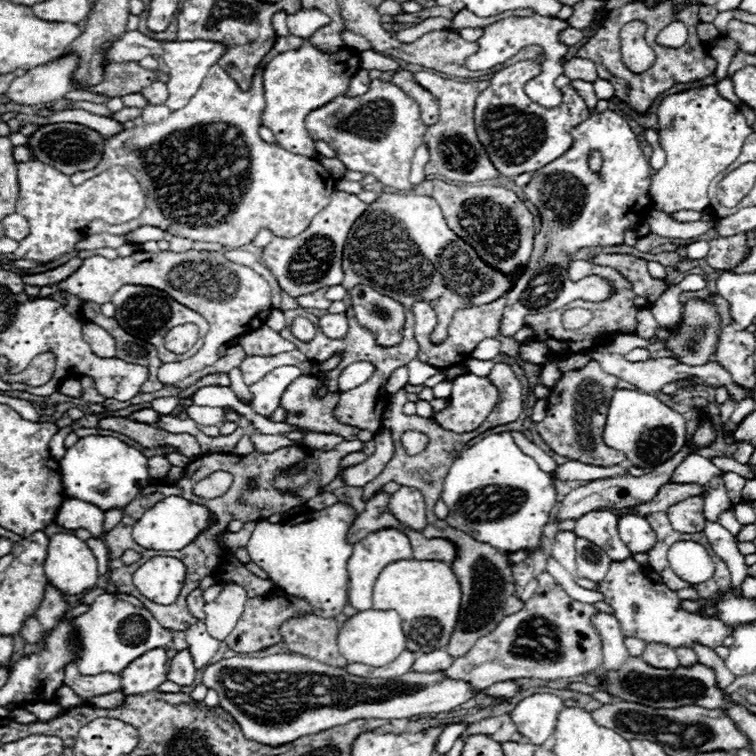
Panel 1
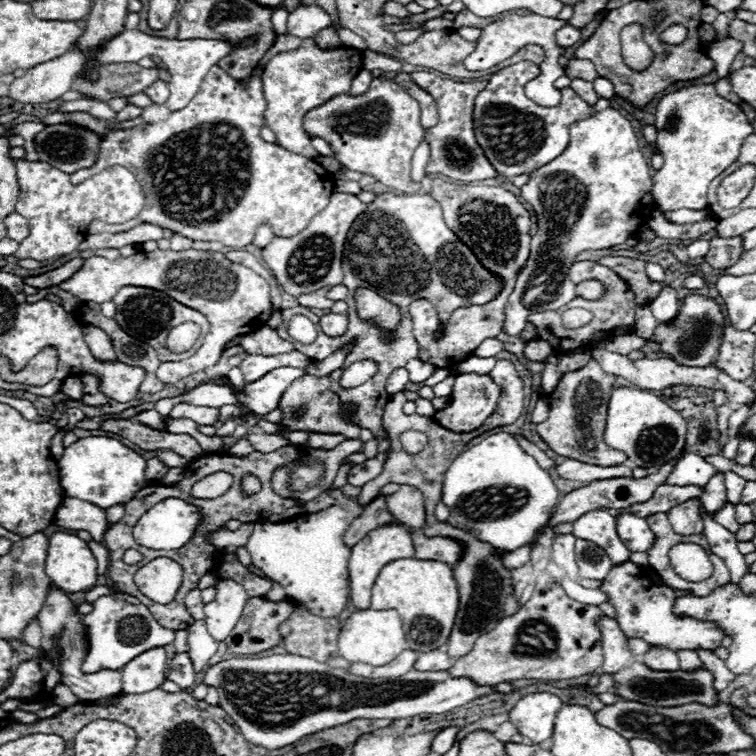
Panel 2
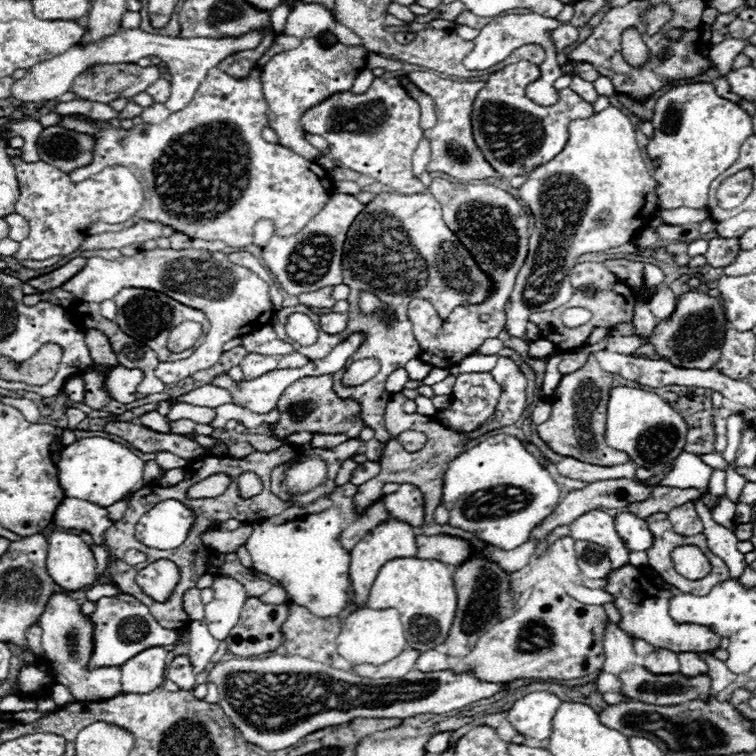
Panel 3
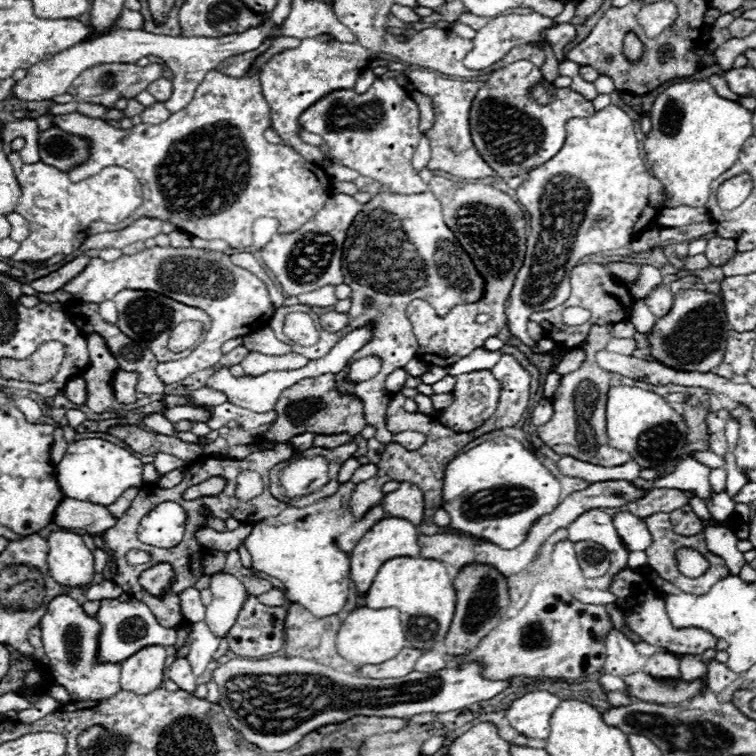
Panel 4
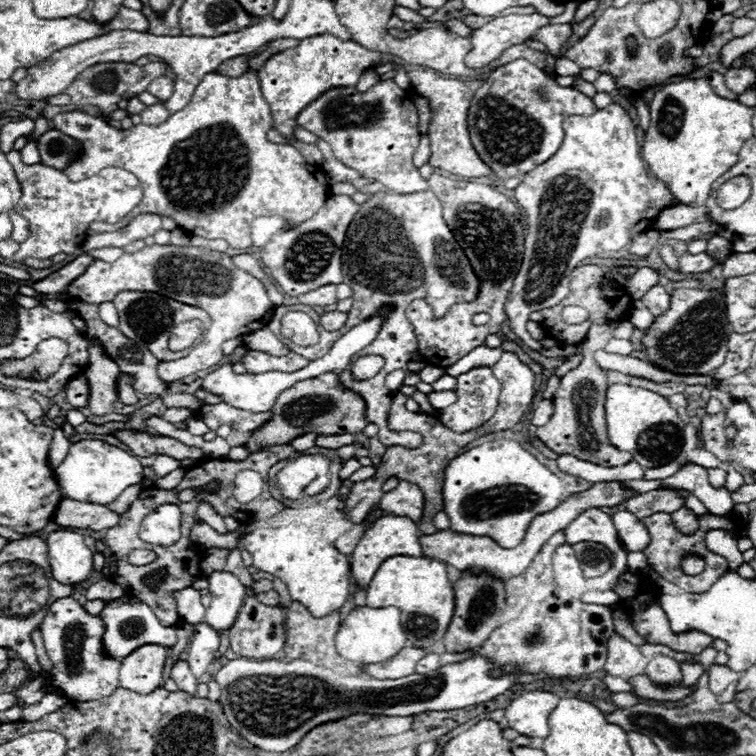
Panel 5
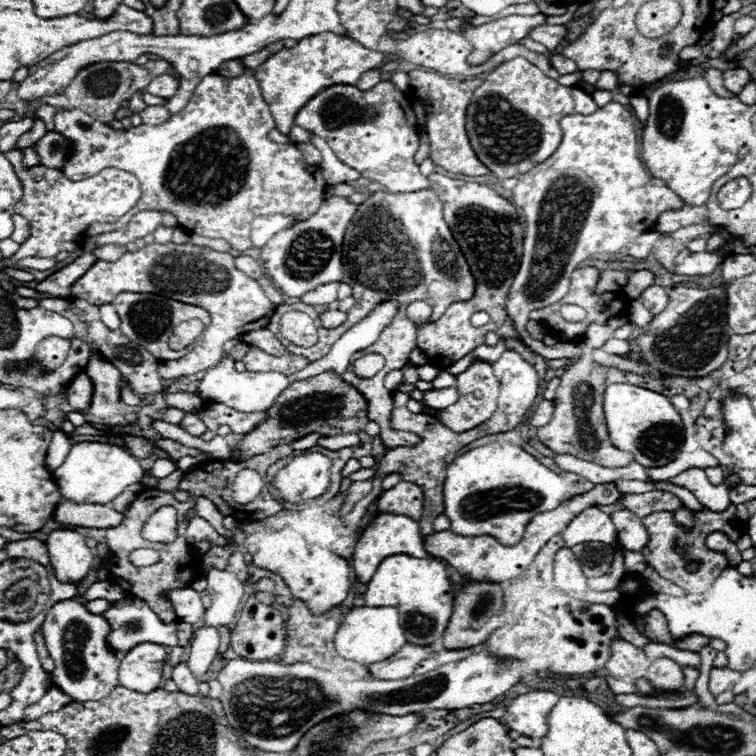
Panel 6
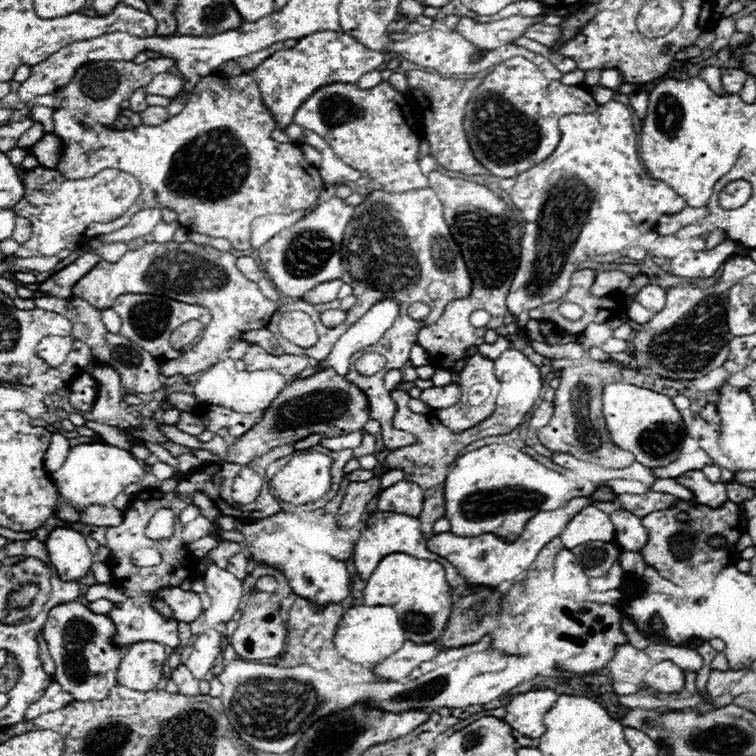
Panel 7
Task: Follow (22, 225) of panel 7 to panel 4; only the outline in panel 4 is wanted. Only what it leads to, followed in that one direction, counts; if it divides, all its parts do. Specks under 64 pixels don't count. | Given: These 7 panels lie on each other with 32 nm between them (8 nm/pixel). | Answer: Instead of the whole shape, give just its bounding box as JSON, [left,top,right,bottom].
[8,212,28,242]

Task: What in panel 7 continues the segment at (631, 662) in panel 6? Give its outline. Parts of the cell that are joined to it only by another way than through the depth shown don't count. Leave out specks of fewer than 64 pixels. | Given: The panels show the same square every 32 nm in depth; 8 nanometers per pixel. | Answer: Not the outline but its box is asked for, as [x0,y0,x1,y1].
[608,644,652,682]

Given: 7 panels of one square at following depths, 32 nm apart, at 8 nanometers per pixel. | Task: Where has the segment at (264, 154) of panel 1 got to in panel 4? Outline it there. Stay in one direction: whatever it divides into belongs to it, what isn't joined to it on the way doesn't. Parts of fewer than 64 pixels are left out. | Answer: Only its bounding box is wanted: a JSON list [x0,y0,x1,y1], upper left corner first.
[54,70,330,248]

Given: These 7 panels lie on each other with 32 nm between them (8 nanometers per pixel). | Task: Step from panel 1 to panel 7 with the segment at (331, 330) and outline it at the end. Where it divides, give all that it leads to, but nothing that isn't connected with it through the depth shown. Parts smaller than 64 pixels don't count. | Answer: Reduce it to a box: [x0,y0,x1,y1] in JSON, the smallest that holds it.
[320,310,346,326]

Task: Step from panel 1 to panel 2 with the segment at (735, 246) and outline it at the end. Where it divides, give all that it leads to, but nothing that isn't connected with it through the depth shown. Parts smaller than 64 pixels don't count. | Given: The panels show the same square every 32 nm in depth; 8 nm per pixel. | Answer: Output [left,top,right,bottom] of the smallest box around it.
[704,236,742,268]

